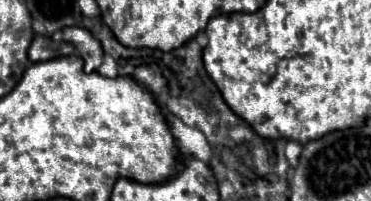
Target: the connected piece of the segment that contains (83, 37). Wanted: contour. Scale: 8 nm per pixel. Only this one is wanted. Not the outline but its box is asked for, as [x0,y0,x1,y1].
[63,27,105,73]

